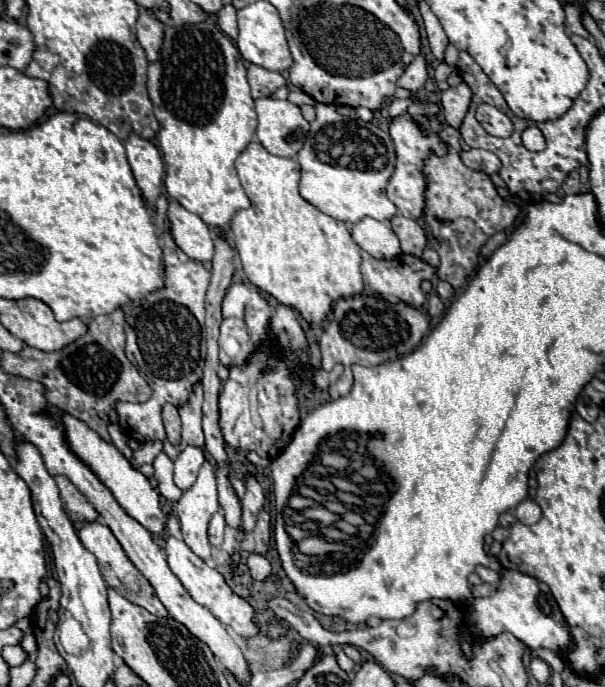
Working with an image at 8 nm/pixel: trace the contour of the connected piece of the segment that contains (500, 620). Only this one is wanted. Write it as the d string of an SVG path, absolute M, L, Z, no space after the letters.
M503 571L497 593L491 599L475 599L469 605L469 611L471 613L465 615L469 631L481 639L491 639L503 631L509 631L529 649L543 647L551 651L567 651L571 647L569 627L549 587L535 577L523 575L519 571Z

